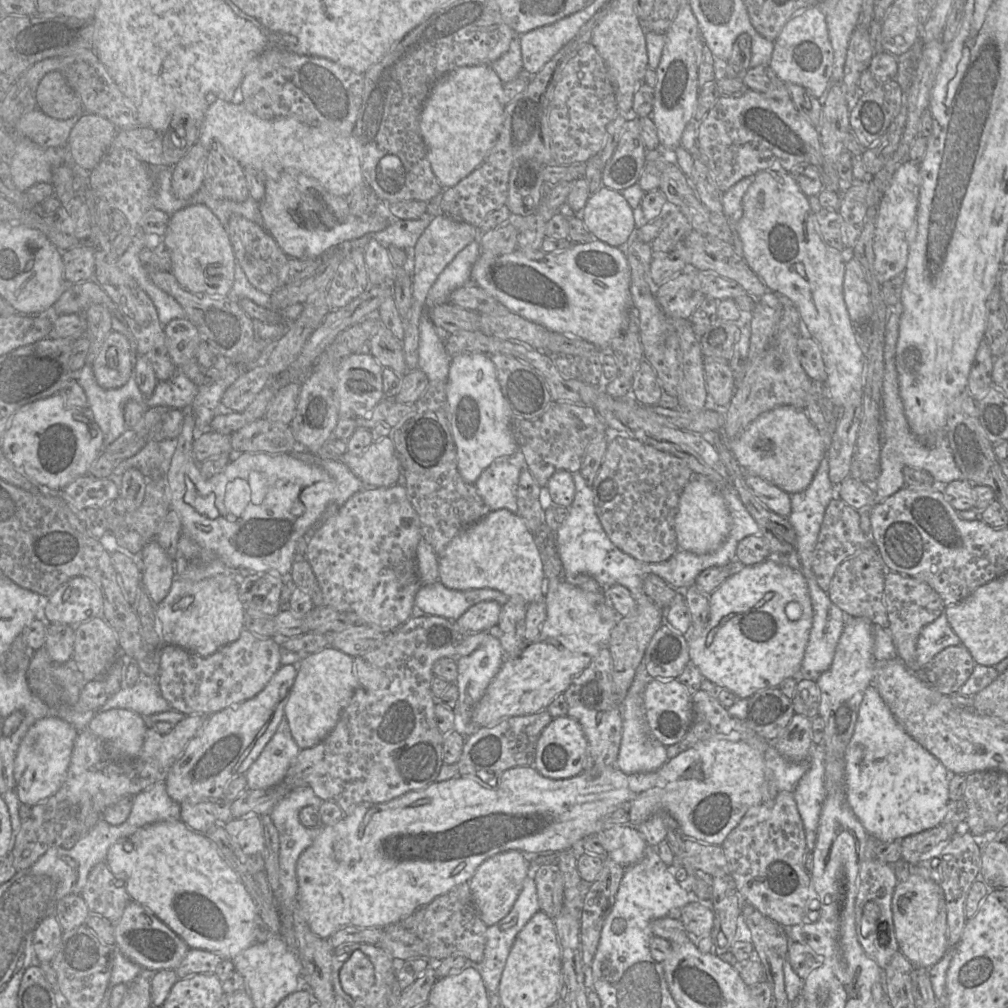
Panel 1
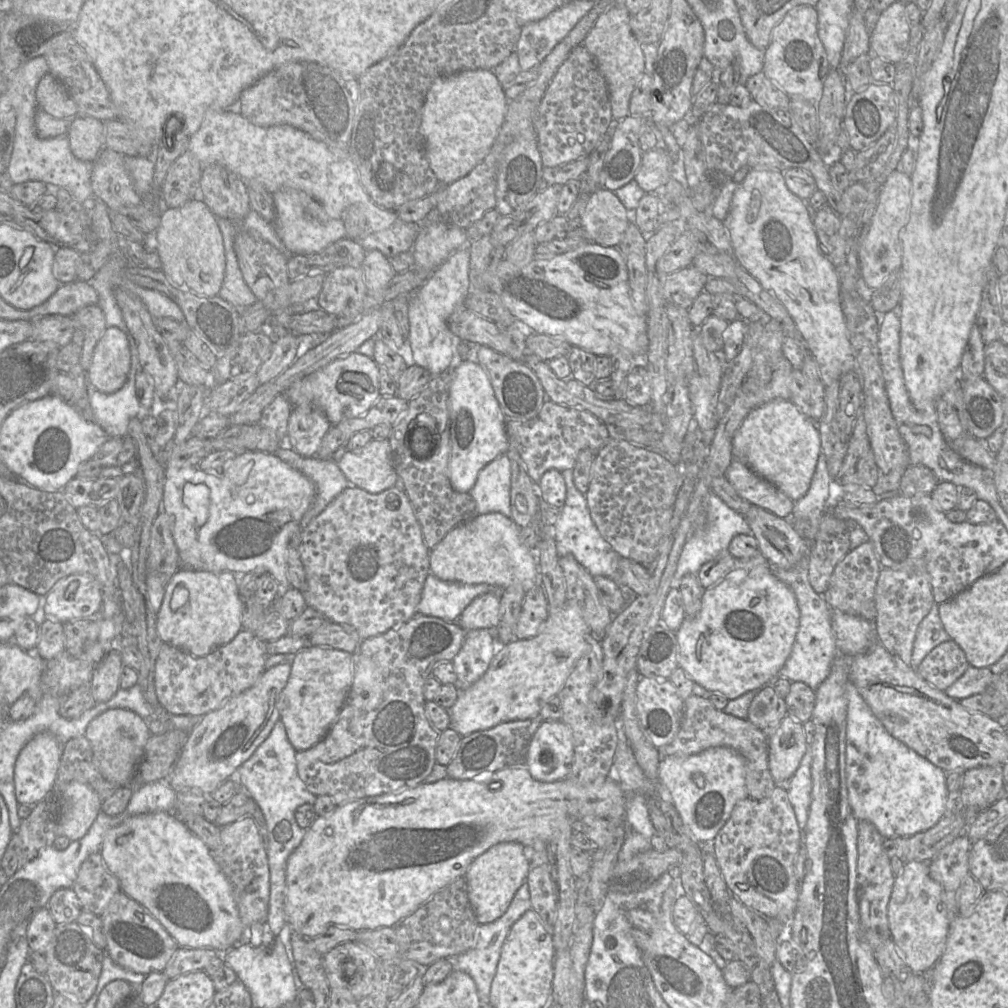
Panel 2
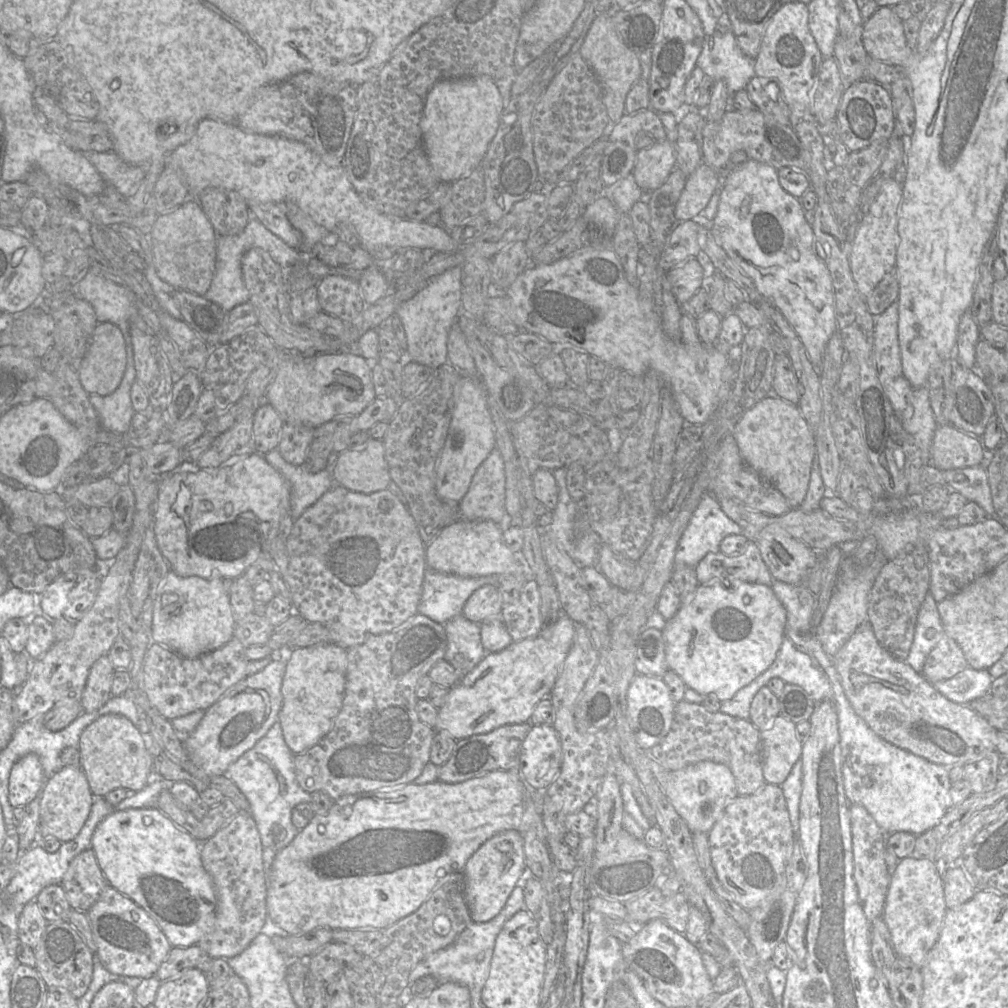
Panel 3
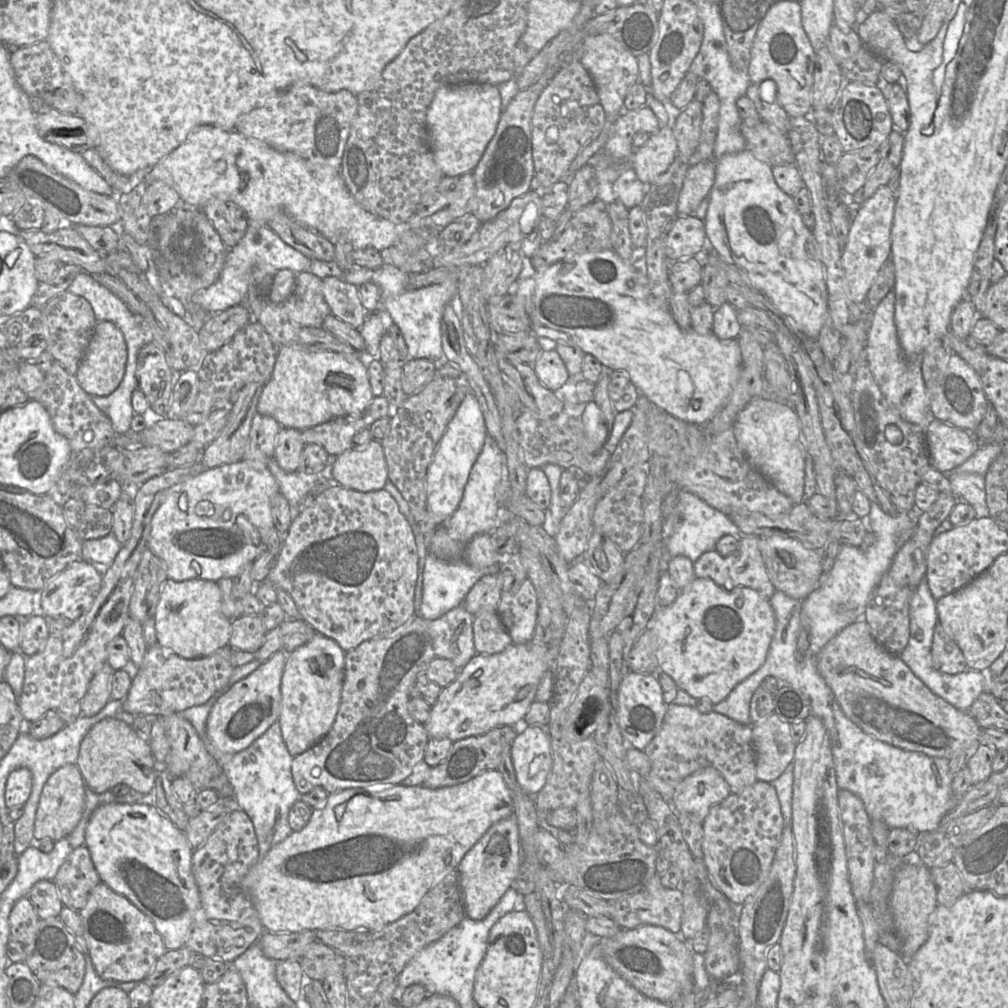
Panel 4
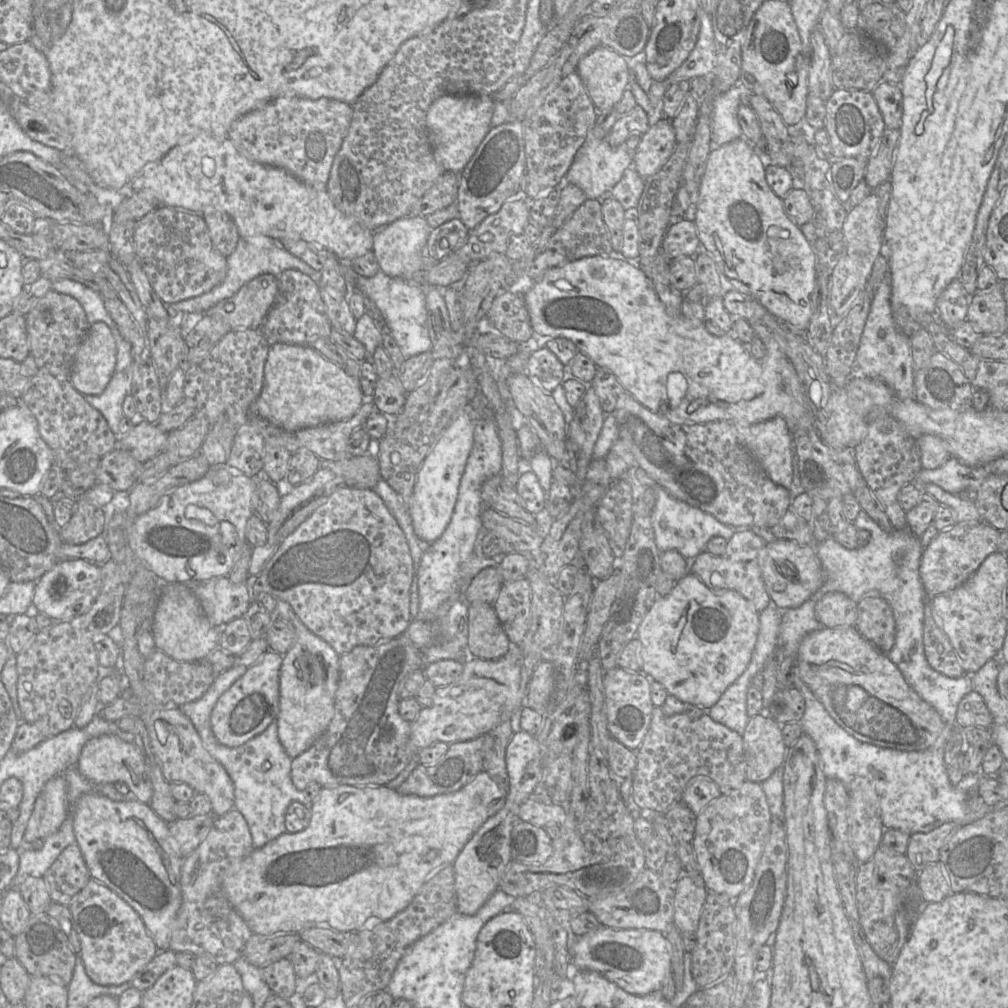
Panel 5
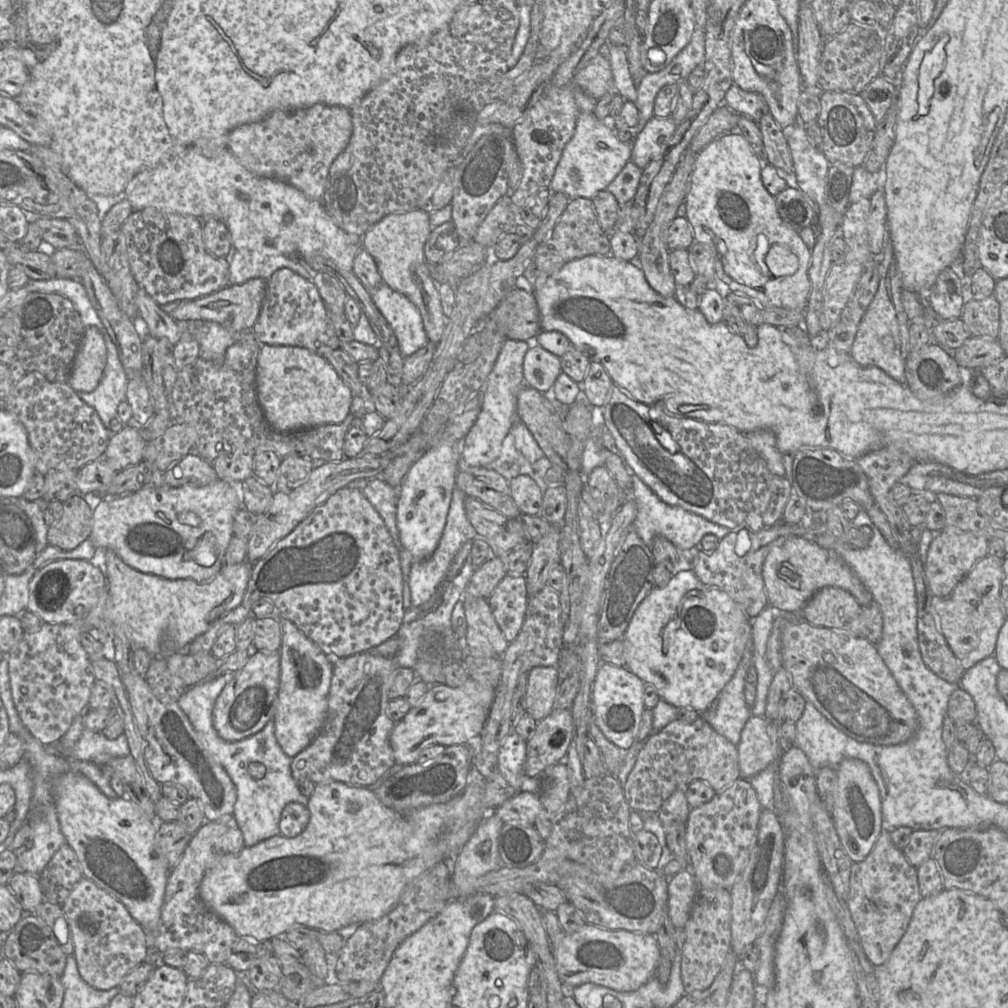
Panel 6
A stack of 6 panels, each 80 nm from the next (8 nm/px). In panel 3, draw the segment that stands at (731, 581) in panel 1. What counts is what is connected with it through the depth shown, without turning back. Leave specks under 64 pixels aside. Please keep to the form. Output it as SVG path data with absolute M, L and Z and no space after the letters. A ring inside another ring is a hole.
M719 581L699 584L691 595L682 600L677 613L665 621L662 628L669 670L676 672L688 688L700 694L714 695L720 701L731 699L774 662L786 624L786 611L772 587L755 583L732 585L733 588L729 589Z

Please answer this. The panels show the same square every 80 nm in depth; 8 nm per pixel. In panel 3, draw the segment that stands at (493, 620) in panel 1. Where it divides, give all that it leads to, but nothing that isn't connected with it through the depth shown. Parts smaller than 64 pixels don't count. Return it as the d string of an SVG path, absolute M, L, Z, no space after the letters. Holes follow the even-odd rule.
M484 585L475 590L464 604L462 614L468 620L481 624L489 617L500 617L502 597L497 587Z

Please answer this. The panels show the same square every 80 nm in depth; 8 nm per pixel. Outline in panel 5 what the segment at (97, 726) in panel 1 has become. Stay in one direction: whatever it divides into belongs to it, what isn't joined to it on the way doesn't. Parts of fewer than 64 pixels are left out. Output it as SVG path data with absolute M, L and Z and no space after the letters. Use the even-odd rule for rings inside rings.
M113 734L92 738L84 745L76 767L95 786L121 781L127 784L135 800L150 804L153 795L150 768L144 755L134 743L127 742Z

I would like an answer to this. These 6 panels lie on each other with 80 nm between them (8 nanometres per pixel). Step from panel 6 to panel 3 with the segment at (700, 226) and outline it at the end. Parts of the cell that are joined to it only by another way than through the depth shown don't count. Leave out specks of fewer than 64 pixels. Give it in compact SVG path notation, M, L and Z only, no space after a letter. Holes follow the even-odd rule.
M748 159L723 178L717 214L711 223L699 223L708 228L731 260L753 282L761 295L785 317L802 341L808 357L821 376L826 345L837 331L835 298L830 272L814 250L812 226L806 221L800 200L780 185L778 171L771 165Z

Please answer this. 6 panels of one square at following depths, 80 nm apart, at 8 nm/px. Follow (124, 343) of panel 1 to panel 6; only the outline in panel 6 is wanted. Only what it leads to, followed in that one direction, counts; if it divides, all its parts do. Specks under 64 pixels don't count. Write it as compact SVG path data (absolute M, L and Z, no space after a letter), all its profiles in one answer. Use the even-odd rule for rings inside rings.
M95 326L85 328L67 383L76 392L91 392L99 384L107 360L104 337Z

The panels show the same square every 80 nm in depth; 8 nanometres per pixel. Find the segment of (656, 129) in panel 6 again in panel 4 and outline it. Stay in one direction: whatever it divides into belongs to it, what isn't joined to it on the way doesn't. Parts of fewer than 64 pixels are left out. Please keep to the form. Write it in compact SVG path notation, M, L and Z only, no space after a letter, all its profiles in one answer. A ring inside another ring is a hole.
M663 126L656 133L649 135L643 146L634 149L630 166L642 183L650 185L669 168L677 157L677 150L673 129Z

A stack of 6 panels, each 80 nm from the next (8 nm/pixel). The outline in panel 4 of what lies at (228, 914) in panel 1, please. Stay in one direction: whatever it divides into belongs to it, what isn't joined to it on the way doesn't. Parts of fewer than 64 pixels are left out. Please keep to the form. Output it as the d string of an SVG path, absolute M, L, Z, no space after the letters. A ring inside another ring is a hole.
M149 800L132 804L100 805L91 815L85 831L85 846L102 883L126 897L153 922L167 950L185 946L190 926L200 907L200 894L192 873L194 849L186 835Z

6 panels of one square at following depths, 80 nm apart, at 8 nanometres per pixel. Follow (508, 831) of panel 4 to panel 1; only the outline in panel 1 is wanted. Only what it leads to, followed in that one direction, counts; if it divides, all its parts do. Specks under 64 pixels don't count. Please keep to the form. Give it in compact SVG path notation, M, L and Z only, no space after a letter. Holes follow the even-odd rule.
M517 850L498 853L477 868L468 883L475 907L487 926L496 924L510 912L529 875L529 868L530 862Z

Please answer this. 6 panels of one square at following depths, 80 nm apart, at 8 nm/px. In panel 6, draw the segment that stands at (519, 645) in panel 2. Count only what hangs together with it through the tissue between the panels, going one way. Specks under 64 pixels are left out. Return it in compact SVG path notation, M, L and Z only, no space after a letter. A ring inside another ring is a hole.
M471 677L459 687L432 685L417 706L413 706L403 719L395 722L390 734L390 745L397 767L416 763L428 747L470 744L479 739L496 686L482 685Z

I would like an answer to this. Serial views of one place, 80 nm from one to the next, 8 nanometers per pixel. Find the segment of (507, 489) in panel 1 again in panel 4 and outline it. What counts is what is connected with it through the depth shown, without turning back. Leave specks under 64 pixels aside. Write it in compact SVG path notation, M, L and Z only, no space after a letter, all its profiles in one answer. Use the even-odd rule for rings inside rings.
M487 435L483 448L471 468L459 506L445 523L447 532L452 539L466 545L476 535L496 529L497 513L501 506L496 497L496 490L501 482L502 464L503 452L495 440Z

